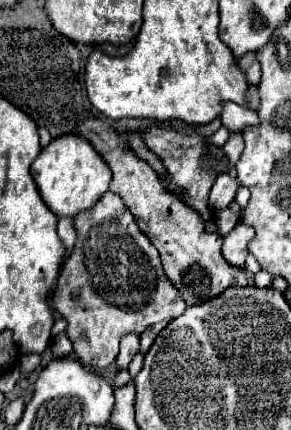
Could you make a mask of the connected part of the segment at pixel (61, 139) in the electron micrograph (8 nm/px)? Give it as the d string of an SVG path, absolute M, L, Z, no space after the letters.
M64 134L54 138L32 162L30 172L36 180L44 204L58 218L76 216L82 210L90 210L108 190L108 184L112 180L106 162L98 156L98 152L94 152L92 144L78 134Z

